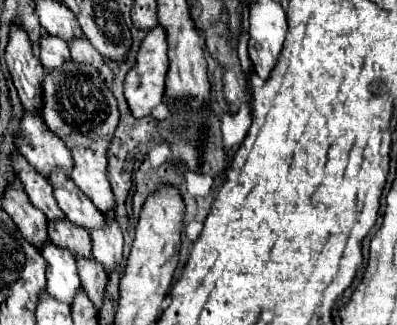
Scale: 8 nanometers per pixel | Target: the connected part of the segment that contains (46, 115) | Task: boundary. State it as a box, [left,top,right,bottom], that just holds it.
[42,61,118,213]

